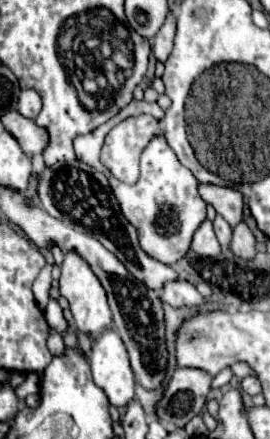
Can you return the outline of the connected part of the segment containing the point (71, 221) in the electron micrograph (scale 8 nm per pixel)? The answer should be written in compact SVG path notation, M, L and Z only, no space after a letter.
M73 161L67 165L57 163L53 167L45 167L41 171L41 181L39 181L37 193L41 199L41 207L49 215L53 215L55 219L59 219L67 225L75 225L75 227L83 229L83 233L87 233L89 237L95 237L97 241L101 241L103 247L107 247L127 267L127 271L133 277L137 277L141 283L145 283L155 293L161 293L163 285L167 281L179 279L179 275L173 267L149 257L139 247L137 231L119 211L119 203L117 203L115 195L111 193L107 177L101 171L89 167L81 161Z

